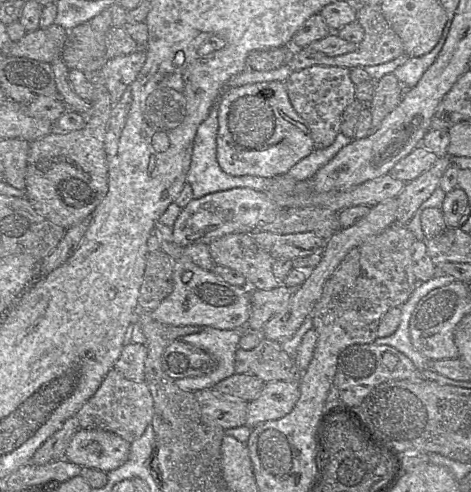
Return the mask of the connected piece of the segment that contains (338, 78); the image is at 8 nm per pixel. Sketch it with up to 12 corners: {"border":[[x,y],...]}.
{"border":[[313,65],[284,81],[314,149],[333,144],[356,99],[350,70]]}

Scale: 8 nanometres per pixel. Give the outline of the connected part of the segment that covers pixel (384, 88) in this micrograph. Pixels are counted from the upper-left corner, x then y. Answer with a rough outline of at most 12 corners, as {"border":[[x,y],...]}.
{"border":[[394,73],[374,82],[368,108],[370,134],[400,103],[403,86]]}

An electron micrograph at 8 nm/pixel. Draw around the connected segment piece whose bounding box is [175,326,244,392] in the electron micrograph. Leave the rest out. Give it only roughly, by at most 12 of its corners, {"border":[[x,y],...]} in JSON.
{"border":[[203,327],[181,338],[217,361],[208,375],[175,380],[189,392],[235,374],[244,329]]}

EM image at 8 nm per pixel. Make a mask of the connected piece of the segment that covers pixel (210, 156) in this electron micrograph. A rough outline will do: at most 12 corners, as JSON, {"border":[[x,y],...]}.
{"border":[[219,99],[195,134],[186,182],[193,197],[242,187],[262,192],[271,177],[232,176],[216,158]]}

